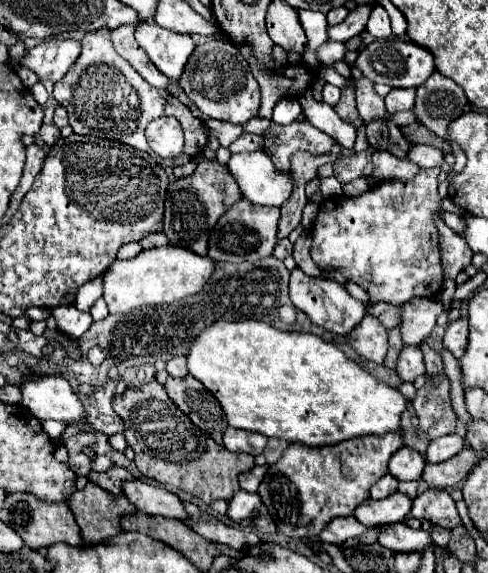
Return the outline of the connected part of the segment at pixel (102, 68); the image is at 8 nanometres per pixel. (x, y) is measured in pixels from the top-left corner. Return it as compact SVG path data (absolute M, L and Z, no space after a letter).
M98 29L88 35L84 35L82 53L74 67L54 85L54 97L56 101L68 111L70 127L74 133L80 135L94 135L94 137L106 137L114 141L122 141L134 149L142 149L150 153L152 149L146 143L144 129L146 125L162 115L172 115L180 121L184 129L184 151L174 161L160 161L162 165L184 165L194 159L194 155L200 155L208 143L208 129L206 125L192 115L192 111L180 103L176 97L172 97L164 89L156 89L148 85L130 63L126 63L112 47L110 41L110 29Z

